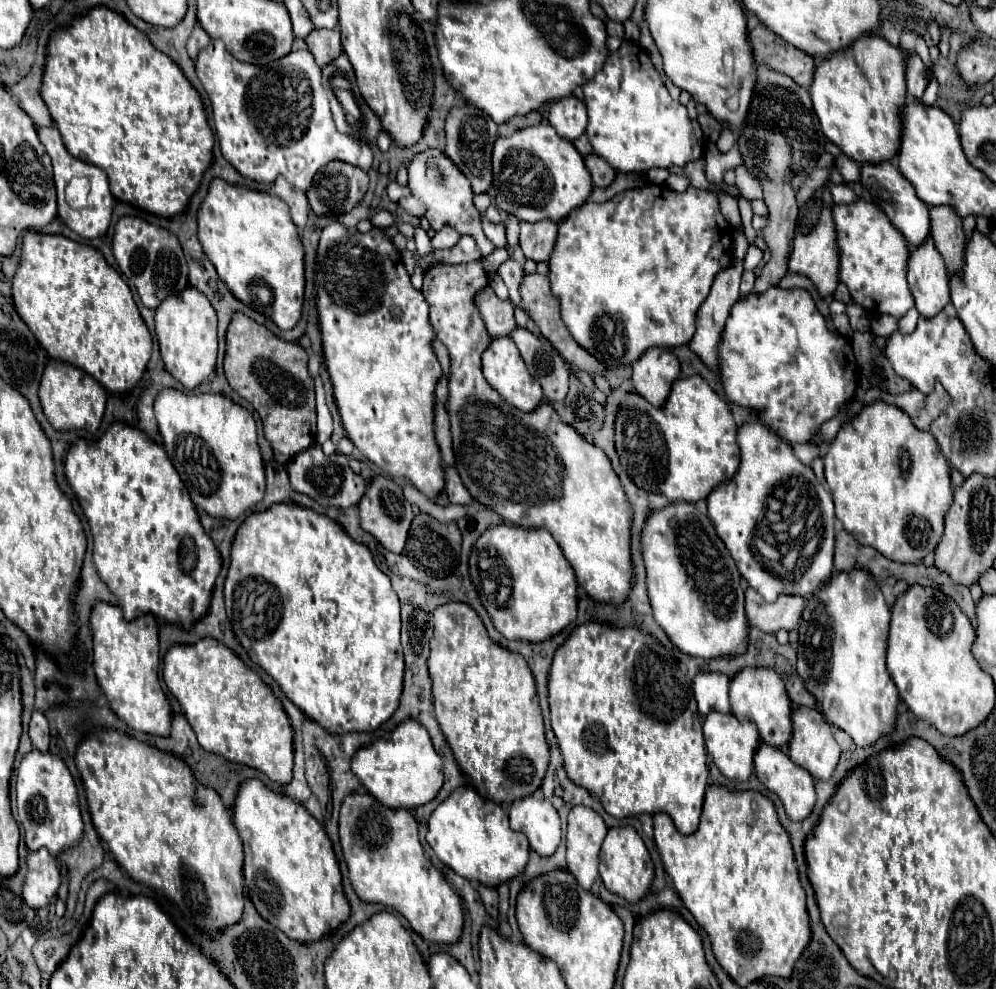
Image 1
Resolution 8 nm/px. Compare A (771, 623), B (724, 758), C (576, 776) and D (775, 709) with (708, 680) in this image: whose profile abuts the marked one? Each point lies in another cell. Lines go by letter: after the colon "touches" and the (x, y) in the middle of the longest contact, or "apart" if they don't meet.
A: apart
B: touches (716, 711)
C: touches (696, 703)
D: touches (728, 695)

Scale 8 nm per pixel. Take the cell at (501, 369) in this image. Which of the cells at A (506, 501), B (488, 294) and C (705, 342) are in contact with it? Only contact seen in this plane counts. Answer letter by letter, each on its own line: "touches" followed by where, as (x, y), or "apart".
A: touches (497, 391)
B: touches (500, 337)
C: apart

